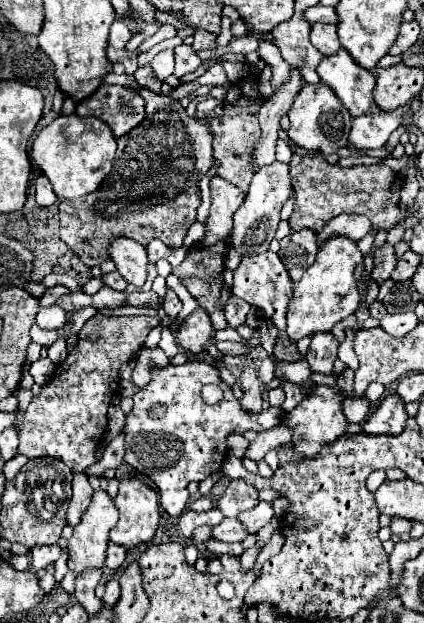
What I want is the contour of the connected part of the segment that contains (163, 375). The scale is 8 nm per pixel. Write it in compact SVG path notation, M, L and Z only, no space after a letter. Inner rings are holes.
M188 360L182 366L168 364L160 370L154 368L150 384L134 394L134 408L126 416L124 462L156 484L162 498L162 510L168 516L180 516L190 498L186 486L190 482L202 482L222 468L222 462L228 456L228 434L268 430L274 428L282 416L284 412L278 408L260 414L244 414L232 388L222 382L218 368L208 362ZM204 384L216 384L224 390L224 398L216 406L208 406L202 400L200 390Z

